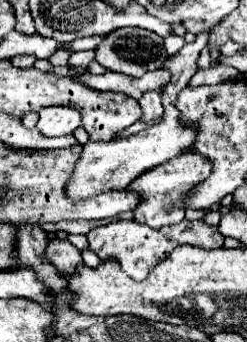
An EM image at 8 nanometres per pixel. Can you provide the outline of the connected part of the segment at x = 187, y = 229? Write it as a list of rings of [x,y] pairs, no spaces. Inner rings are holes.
[[[184,219],[178,225],[170,225],[170,227],[162,227],[158,231],[140,225],[136,221],[112,221],[108,225],[96,227],[92,229],[88,235],[90,241],[90,249],[102,259],[114,259],[120,263],[122,271],[132,277],[134,281],[144,281],[150,273],[150,269],[154,269],[154,265],[158,265],[158,261],[166,259],[170,255],[170,251],[174,247],[180,245],[194,245],[194,247],[202,247],[202,249],[220,249],[224,245],[224,237],[220,235],[220,231],[204,221],[188,221]]]

